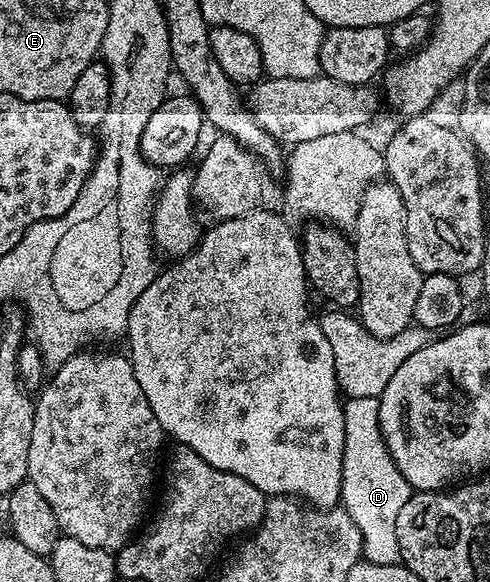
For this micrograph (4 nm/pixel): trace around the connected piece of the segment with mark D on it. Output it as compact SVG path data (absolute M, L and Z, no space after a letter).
M378 397L349 398L343 403L344 410L344 462L342 463L341 507L356 522L362 539L362 554L374 564L396 564L400 561L400 542L396 542L396 517L404 502L412 495L410 483L400 474L392 454L384 440L380 426L380 402Z

